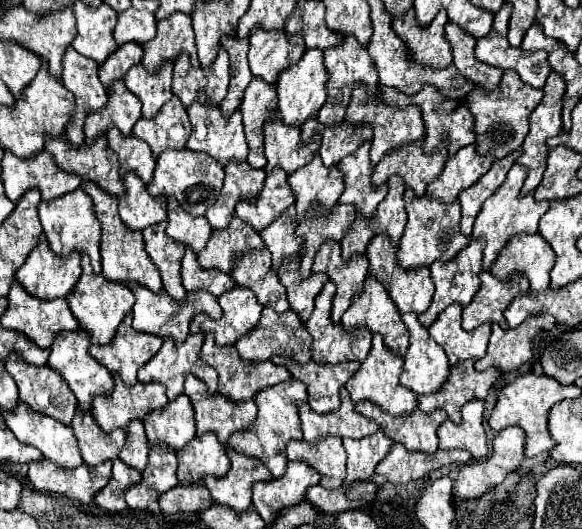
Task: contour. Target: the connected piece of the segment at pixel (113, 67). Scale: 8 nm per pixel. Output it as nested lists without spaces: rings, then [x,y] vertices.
[[[127,42],[125,46],[119,46],[117,52],[113,52],[99,66],[99,80],[105,86],[105,90],[111,90],[111,82],[123,80],[127,70],[141,64],[141,60],[143,60],[143,48],[137,42]]]

